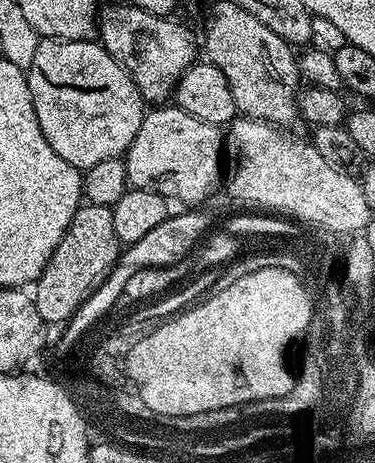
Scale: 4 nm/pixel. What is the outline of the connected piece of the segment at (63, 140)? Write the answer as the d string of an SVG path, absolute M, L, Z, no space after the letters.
M42 38L35 49L35 61L31 61L27 68L27 78L31 101L35 105L35 117L39 121L39 129L43 129L43 137L47 137L47 145L51 145L63 161L78 169L88 169L99 165L99 161L124 156L145 119L147 104L134 85L133 78L112 55L105 52L100 42Z

